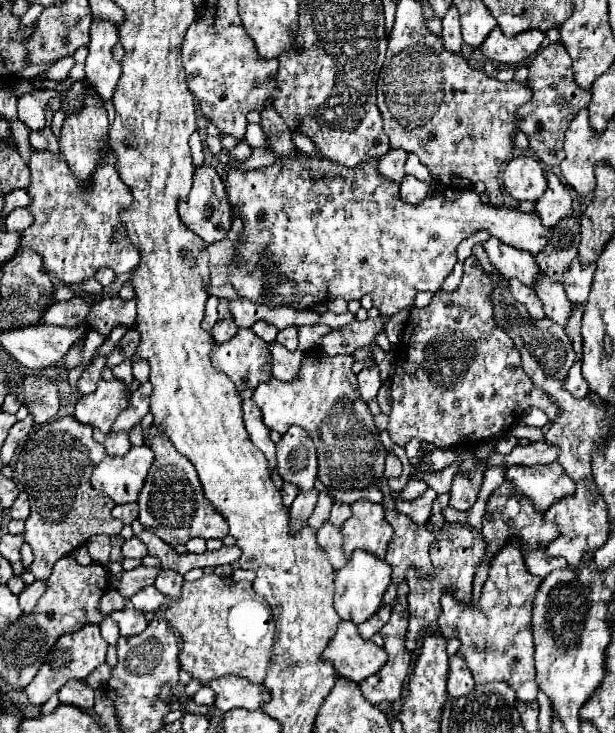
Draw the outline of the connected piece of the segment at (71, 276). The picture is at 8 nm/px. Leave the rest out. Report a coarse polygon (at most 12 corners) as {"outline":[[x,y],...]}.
{"outline":[[108,146],[88,182],[32,150],[20,248],[62,284],[132,272],[134,200]]}

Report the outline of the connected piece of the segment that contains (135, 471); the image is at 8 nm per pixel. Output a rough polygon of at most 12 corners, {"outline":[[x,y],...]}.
{"outline":[[146,446],[106,456],[92,486],[116,504],[136,502],[154,462]]}

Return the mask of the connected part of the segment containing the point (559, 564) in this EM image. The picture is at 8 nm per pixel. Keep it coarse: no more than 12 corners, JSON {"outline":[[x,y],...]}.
{"outline":[[544,550],[526,554],[532,574],[544,578],[556,568],[564,568],[564,558],[548,558]]}

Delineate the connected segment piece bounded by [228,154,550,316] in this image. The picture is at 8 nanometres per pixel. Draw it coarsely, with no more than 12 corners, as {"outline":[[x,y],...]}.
{"outline":[[376,160],[232,168],[230,266],[258,304],[268,248],[298,310],[438,292],[478,230],[542,252],[538,214],[474,188],[400,200]]}

